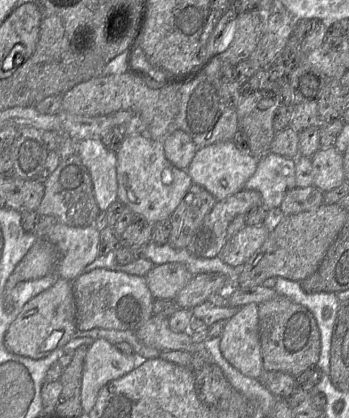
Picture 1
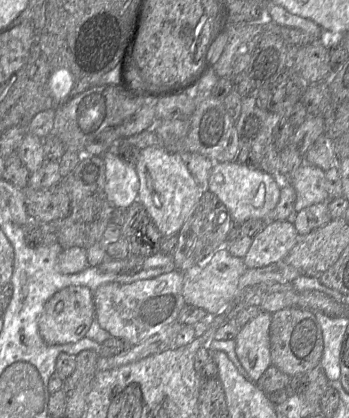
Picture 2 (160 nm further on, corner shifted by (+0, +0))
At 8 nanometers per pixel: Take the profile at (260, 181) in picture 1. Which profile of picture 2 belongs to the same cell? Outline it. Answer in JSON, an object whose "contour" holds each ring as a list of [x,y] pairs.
{"contour":[[[304,162],[285,180],[296,192],[294,212],[328,200],[325,171],[319,167]]]}

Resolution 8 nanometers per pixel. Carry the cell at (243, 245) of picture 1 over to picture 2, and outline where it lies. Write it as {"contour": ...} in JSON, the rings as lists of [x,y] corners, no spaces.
{"contour":[[[288,220],[266,222],[253,237],[243,258],[248,269],[268,266],[283,260],[298,239],[294,224]]]}

